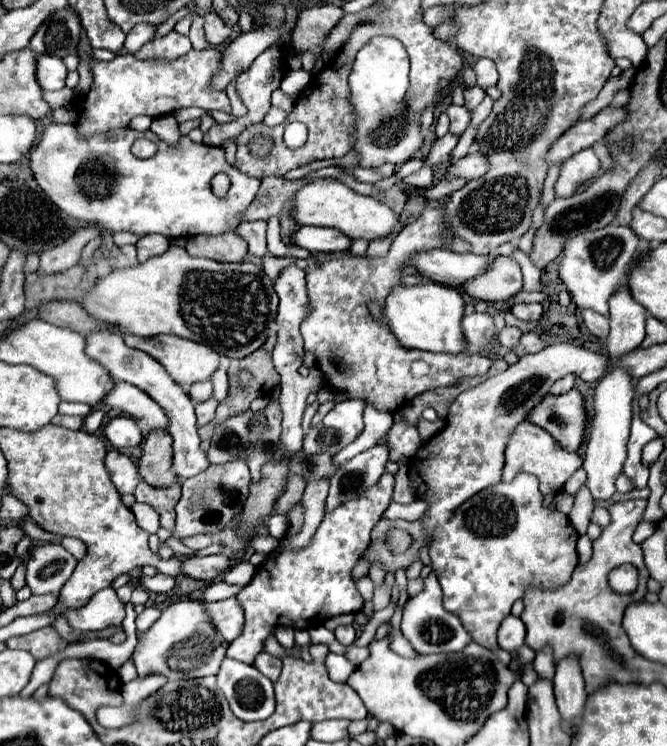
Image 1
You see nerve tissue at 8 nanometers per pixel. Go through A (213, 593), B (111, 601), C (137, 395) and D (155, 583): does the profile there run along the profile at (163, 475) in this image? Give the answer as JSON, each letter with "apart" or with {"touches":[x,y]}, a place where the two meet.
{"A":"apart","B":"apart","C":{"touches":[158,428]},"D":"apart"}

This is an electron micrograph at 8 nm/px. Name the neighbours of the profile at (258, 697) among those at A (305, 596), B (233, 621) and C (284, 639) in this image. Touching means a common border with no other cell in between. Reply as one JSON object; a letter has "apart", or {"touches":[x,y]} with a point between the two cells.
{"A":{"touches":[240,660]},"B":"apart","C":"apart"}

